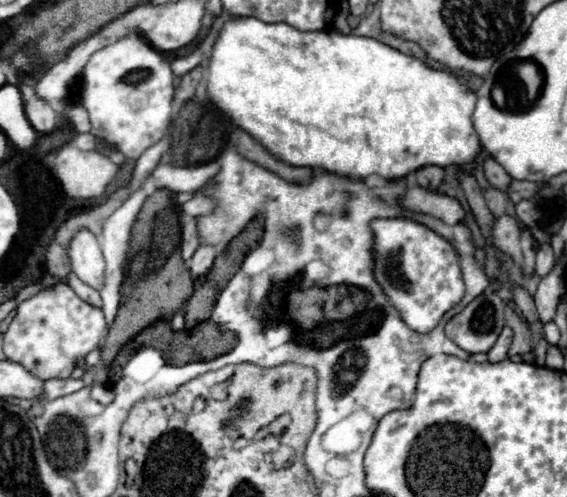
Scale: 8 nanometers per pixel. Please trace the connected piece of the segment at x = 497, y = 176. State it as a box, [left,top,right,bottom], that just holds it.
[484,160,512,192]

